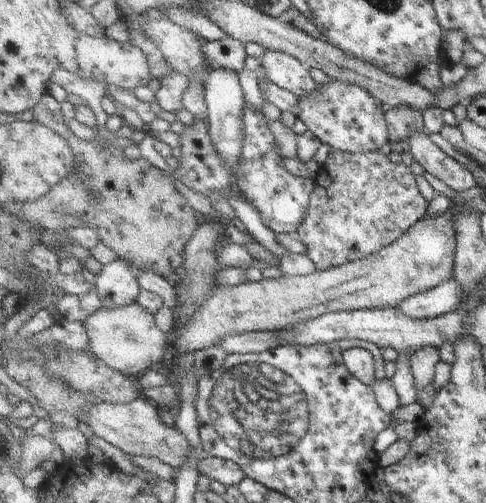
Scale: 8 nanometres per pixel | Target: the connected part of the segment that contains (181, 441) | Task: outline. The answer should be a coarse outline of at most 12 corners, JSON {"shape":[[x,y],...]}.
{"shape":[[141,395],[98,403],[80,421],[126,455],[182,468],[190,453]]}

